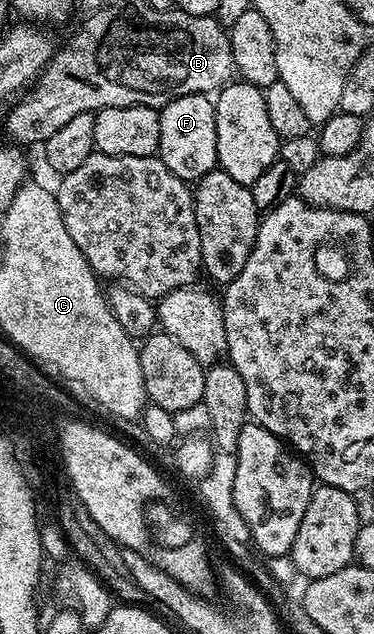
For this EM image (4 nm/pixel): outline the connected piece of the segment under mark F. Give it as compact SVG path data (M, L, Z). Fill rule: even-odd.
M206 94L183 95L162 105L159 112L159 147L157 153L161 162L174 173L180 181L195 183L207 175L217 164L217 136L215 135L214 102Z

